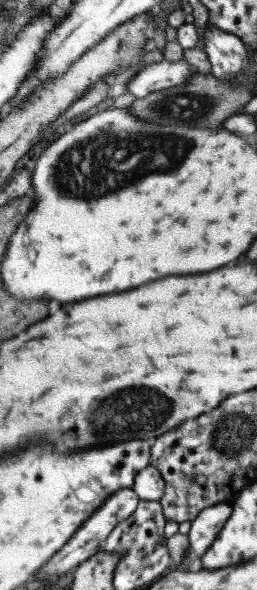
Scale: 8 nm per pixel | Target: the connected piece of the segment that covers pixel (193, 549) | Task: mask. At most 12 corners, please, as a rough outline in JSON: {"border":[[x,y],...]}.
{"border":[[230,503],[198,512],[186,534],[189,549],[178,565],[200,557],[230,513]]}

